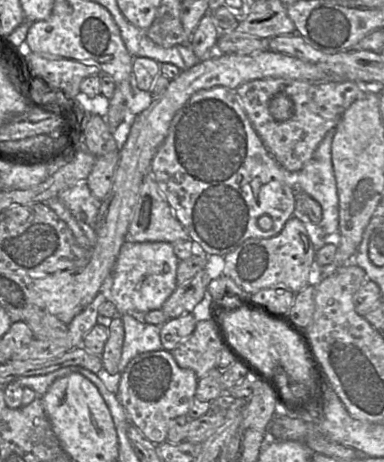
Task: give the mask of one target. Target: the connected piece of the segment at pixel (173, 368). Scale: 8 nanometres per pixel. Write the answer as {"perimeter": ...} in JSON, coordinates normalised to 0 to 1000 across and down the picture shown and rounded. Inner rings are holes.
{"perimeter":[[[419,755],[375,762],[344,777],[315,807],[305,857],[339,913],[352,918],[383,950],[417,963],[432,955],[448,911],[487,896],[508,864],[516,823],[518,816],[503,803],[479,799],[458,786],[445,760]]]}

